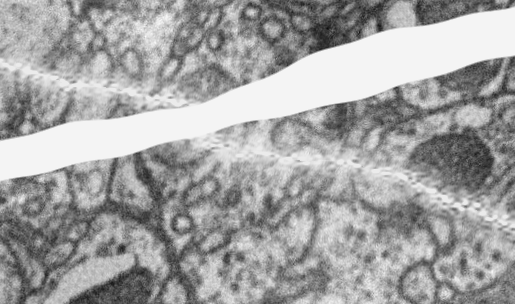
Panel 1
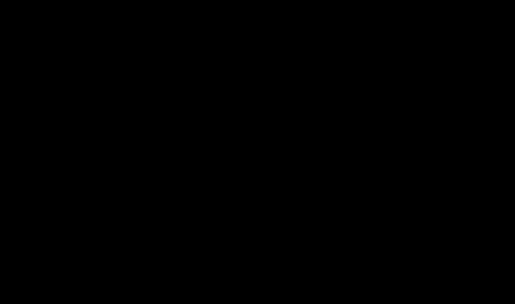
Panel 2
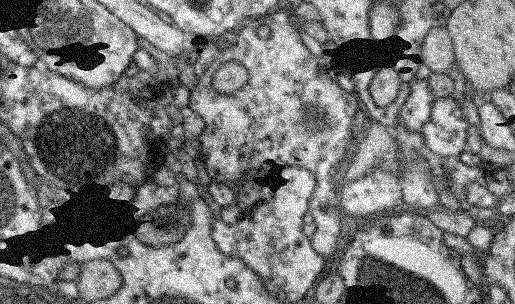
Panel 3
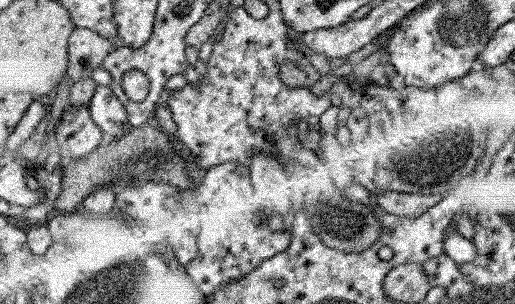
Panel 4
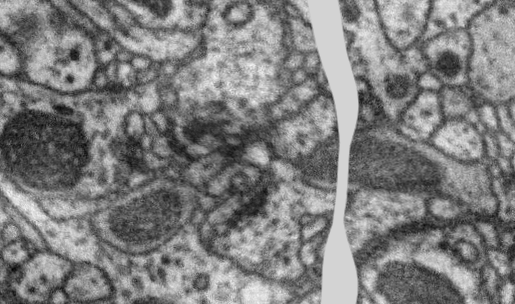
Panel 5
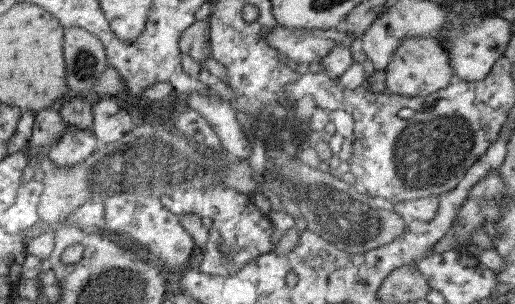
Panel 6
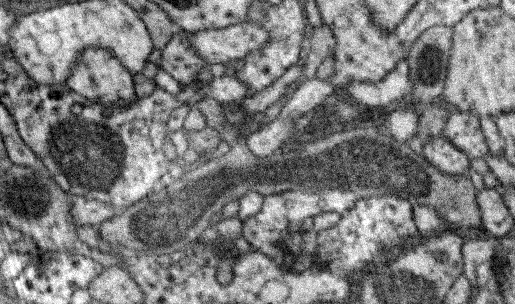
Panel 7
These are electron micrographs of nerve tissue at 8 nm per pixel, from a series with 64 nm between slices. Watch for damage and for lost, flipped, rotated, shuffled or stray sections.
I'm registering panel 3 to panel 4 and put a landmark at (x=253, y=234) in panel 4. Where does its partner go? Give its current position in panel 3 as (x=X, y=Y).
(x=254, y=233)

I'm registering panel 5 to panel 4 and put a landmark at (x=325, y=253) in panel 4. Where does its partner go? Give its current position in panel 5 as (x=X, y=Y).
(x=160, y=252)

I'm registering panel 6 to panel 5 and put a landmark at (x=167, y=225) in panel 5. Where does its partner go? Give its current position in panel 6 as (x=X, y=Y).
(x=326, y=224)

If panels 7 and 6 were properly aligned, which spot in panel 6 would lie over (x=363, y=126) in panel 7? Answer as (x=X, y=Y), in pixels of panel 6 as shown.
(x=151, y=126)

